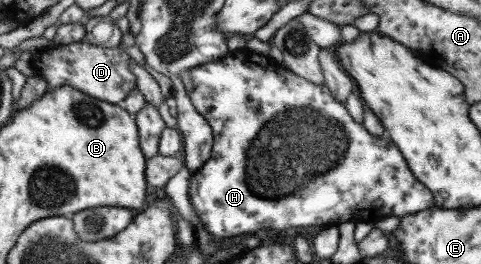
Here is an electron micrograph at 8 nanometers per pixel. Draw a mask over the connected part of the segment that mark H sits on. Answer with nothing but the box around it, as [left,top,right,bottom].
[185,48,435,238]

